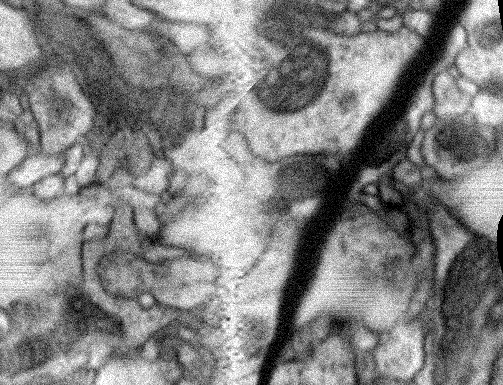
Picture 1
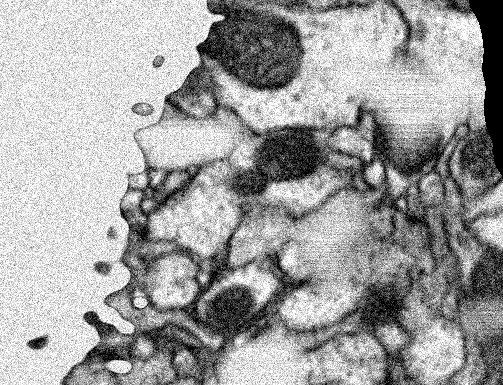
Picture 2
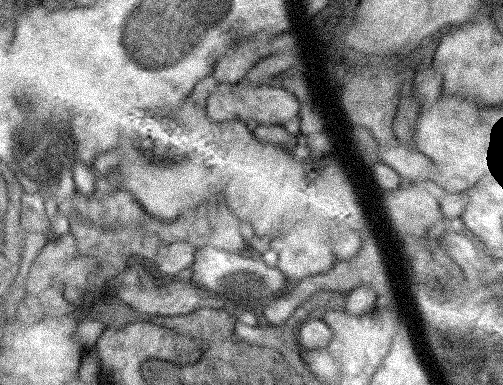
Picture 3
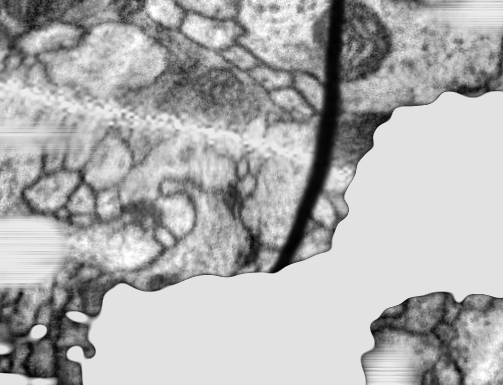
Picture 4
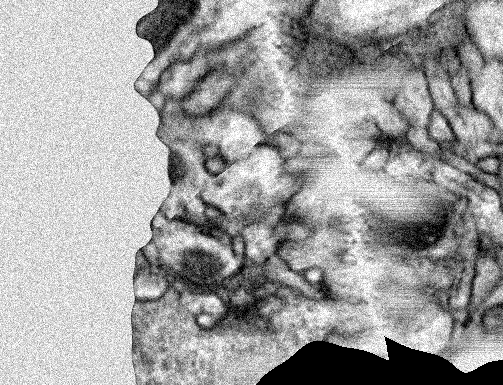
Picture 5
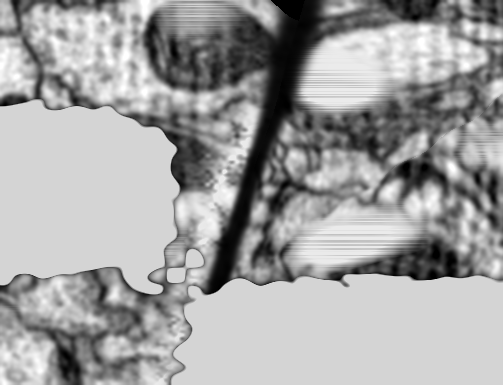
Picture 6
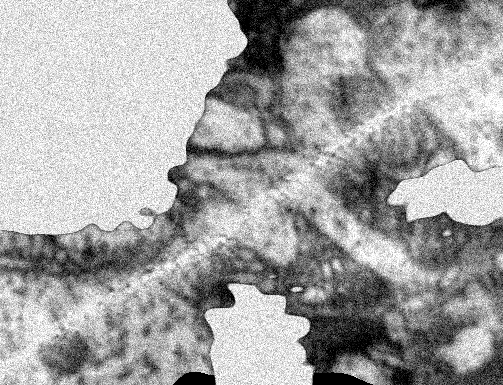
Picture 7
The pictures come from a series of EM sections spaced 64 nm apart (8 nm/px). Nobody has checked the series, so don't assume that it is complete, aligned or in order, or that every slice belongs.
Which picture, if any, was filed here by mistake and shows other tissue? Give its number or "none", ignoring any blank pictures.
7

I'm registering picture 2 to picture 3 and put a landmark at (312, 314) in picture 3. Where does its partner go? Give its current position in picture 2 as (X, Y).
(182, 345)

